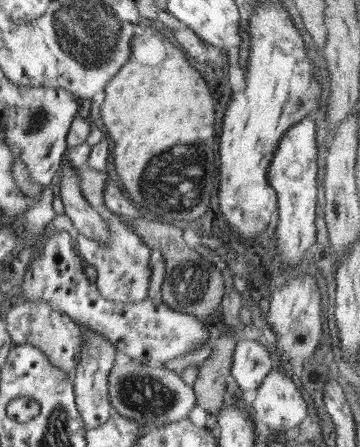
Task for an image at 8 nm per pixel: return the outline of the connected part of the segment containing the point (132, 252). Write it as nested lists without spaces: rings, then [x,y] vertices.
[[[110,211],[104,216],[108,225],[109,241],[101,245],[96,239],[90,240],[82,234],[76,236],[77,250],[84,260],[97,268],[97,289],[108,300],[122,303],[140,303],[147,301],[150,284],[150,247],[130,228],[126,226],[125,218]]]

